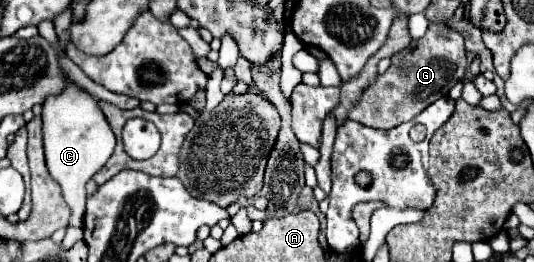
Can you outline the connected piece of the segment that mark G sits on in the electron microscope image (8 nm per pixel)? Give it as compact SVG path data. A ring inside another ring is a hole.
M432 23L422 39L414 39L404 51L392 55L392 65L388 67L388 71L384 75L378 75L376 83L364 91L360 101L350 109L348 119L366 123L368 127L376 127L376 129L392 129L404 121L412 121L430 103L434 103L436 99L446 95L454 87L454 83L458 79L462 79L464 75L466 75L466 49L464 49L462 35L450 27Z

